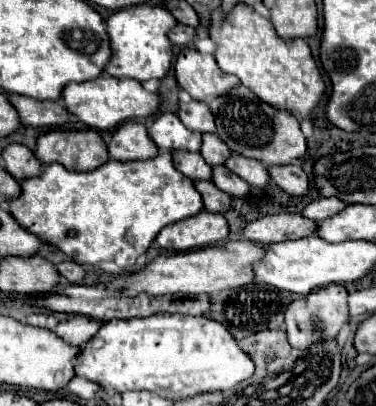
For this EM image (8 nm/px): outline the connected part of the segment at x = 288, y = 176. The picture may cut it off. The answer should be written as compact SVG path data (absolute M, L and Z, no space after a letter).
M291 163L283 167L281 165L269 167L269 177L289 195L305 195L309 191L309 179L299 167L299 163Z

